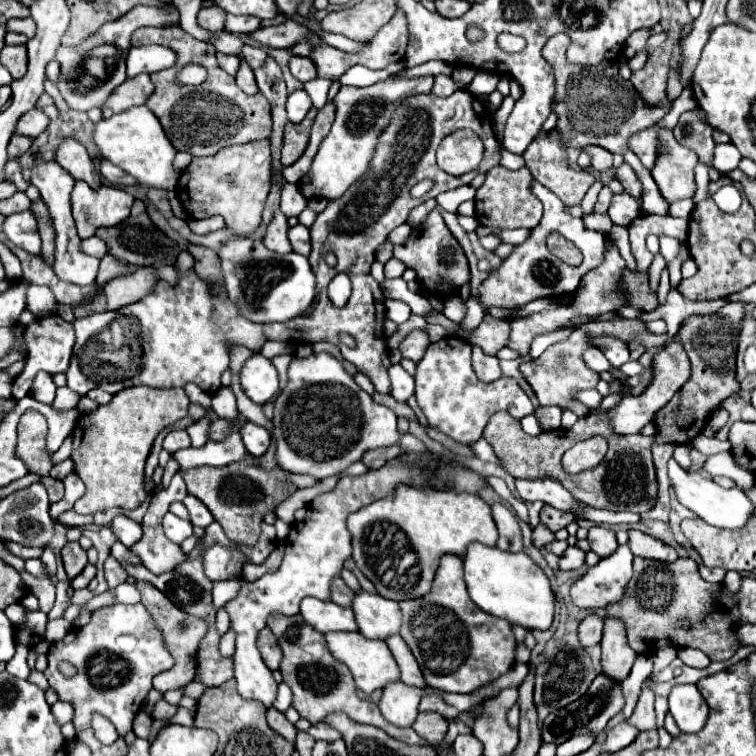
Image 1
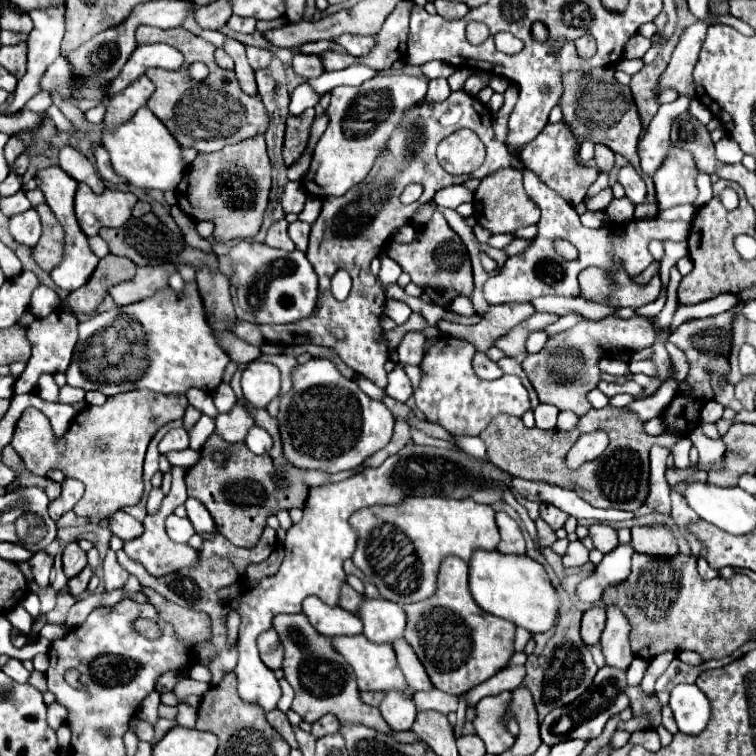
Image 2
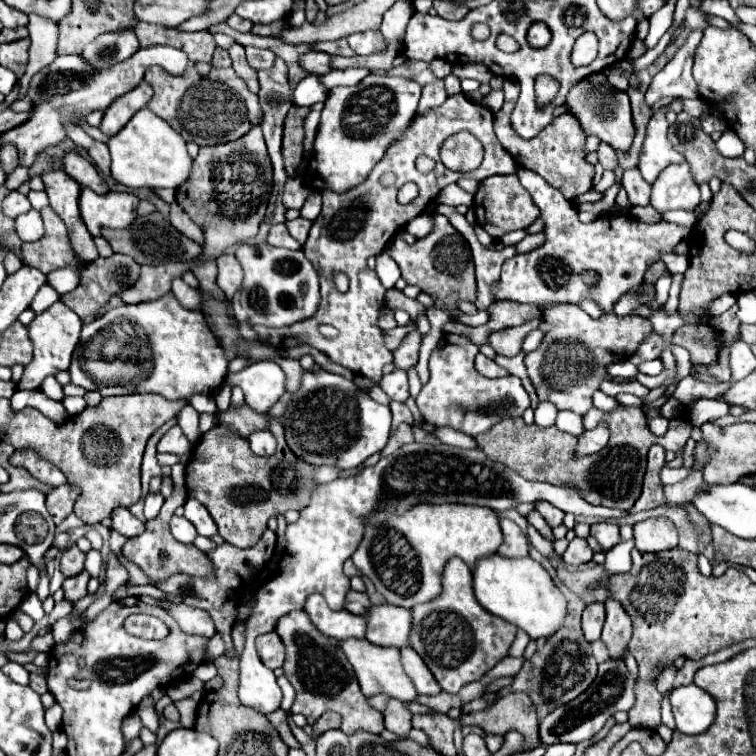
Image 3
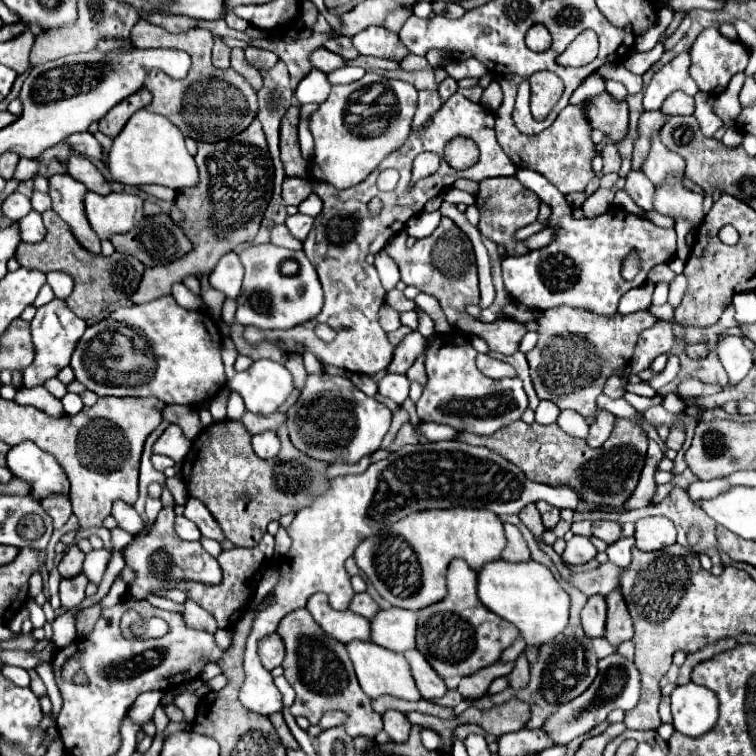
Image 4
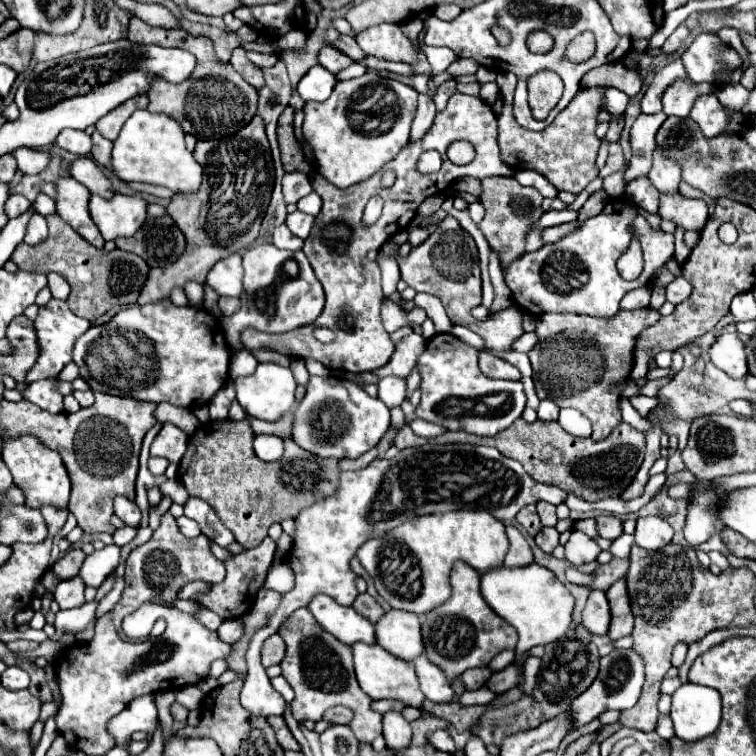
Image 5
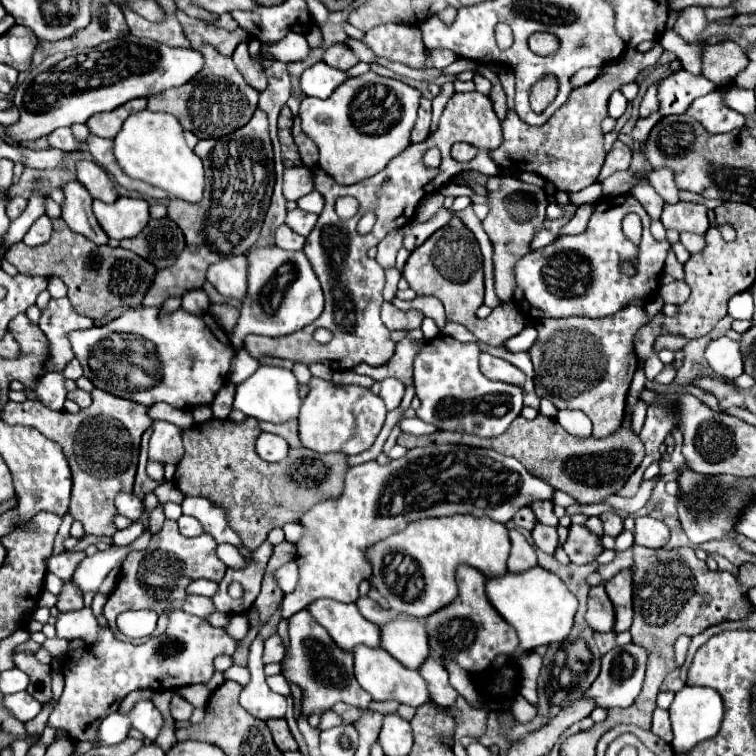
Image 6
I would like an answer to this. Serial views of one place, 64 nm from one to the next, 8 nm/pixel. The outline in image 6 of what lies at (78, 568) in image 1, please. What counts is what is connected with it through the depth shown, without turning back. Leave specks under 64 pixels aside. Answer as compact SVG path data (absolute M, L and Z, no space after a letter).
M62 552L58 556L50 556L48 560L48 572L56 574L62 580L70 580L76 566L82 562L82 558L86 558L84 552Z

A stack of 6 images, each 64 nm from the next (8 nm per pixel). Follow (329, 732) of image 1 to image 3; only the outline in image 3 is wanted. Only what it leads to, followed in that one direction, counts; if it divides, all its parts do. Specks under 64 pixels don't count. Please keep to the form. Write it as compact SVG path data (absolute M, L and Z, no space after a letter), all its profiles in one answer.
M326 712L326 714L314 724L314 734L320 736L320 734L324 734L326 730L336 730L336 728L340 728L338 714L336 714L336 712Z

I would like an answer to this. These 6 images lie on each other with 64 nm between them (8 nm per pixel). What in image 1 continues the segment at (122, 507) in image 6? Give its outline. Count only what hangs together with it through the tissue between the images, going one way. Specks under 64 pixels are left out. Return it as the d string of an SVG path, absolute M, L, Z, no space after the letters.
M116 516L112 522L112 532L116 534L116 538L124 544L124 546L134 546L140 538L142 538L142 528L140 524L136 524L134 520L126 518L126 516Z

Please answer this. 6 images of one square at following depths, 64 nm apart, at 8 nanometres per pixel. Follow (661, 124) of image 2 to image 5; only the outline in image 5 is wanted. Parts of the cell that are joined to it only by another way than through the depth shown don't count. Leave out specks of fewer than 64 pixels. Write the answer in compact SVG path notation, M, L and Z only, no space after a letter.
M654 150L654 156L652 156L652 168L648 172L648 178L650 182L660 190L660 192L672 192L672 190L678 190L678 184L680 184L680 164L672 158L666 158L662 150Z

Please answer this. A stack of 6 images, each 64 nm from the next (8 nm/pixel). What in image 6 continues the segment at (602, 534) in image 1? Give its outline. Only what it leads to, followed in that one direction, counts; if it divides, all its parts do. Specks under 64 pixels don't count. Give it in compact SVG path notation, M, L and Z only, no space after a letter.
M606 512L606 514L600 516L600 520L602 520L602 524L604 524L604 534L616 538L616 536L622 532L622 518L620 518L618 514Z

